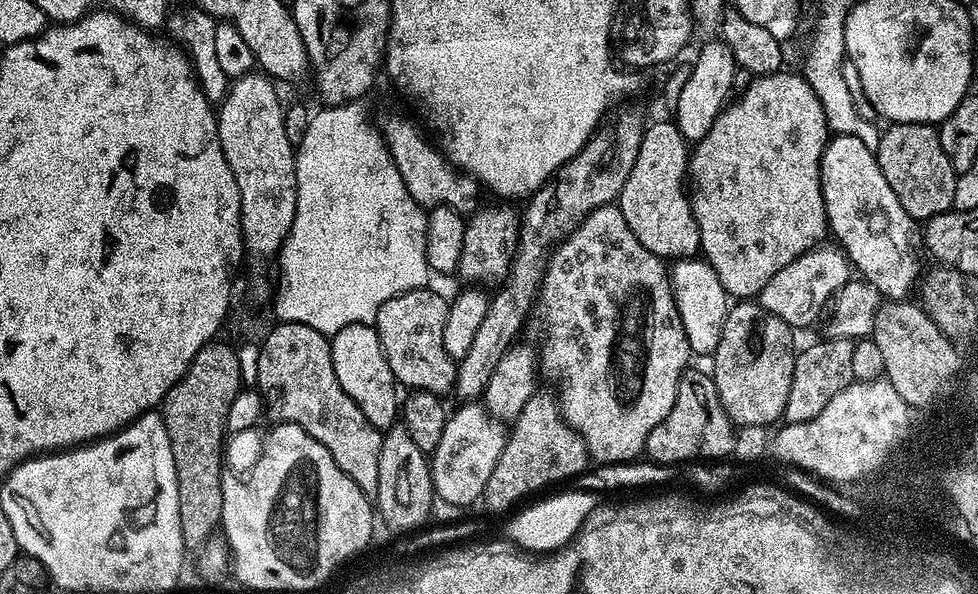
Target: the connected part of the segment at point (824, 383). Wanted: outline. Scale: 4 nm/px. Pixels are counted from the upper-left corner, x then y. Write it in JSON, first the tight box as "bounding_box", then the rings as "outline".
{"bounding_box":[783,338,855,424],"outline":[[[823,338],[817,344],[812,344],[809,348],[801,347],[796,353],[796,365],[794,366],[794,378],[790,382],[790,398],[786,398],[786,410],[783,419],[789,424],[806,422],[822,410],[826,410],[826,402],[838,394],[846,385],[853,383],[851,366],[855,343],[846,338]]]}

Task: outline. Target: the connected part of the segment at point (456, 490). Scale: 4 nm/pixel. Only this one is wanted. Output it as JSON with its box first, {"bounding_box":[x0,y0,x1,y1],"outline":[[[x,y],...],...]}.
{"bounding_box":[430,402,506,508],"outline":[[[464,402],[459,405],[461,408],[457,412],[453,411],[449,415],[446,426],[442,430],[442,438],[438,446],[430,454],[432,465],[432,486],[437,497],[440,496],[448,504],[453,504],[456,508],[464,508],[467,504],[472,504],[481,499],[484,495],[484,487],[494,471],[494,466],[504,449],[506,439],[506,428],[501,421],[495,419],[491,412],[480,402]]]}

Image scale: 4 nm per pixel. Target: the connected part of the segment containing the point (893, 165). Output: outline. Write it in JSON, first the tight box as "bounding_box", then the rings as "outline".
{"bounding_box":[874,123,958,222],"outline":[[[889,123],[880,133],[880,144],[874,149],[876,161],[890,182],[890,190],[902,202],[902,210],[917,222],[926,222],[954,208],[954,190],[958,174],[942,150],[940,133],[931,124]]]}

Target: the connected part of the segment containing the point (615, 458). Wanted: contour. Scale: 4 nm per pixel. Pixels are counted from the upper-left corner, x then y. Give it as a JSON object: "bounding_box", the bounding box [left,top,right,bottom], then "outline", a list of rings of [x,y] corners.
{"bounding_box":[538,204,690,465],"outline":[[[612,204],[594,210],[556,245],[552,255],[548,257],[548,268],[544,272],[544,280],[540,283],[538,293],[538,310],[540,306],[540,312],[548,323],[544,328],[544,345],[539,345],[538,348],[538,368],[543,375],[545,372],[546,375],[560,380],[560,411],[564,413],[568,425],[586,442],[589,457],[597,465],[632,462],[644,452],[646,438],[650,438],[650,430],[654,430],[654,426],[658,426],[658,422],[662,422],[666,414],[670,414],[670,406],[674,406],[674,398],[678,394],[678,382],[689,367],[690,351],[686,330],[683,329],[682,318],[679,317],[678,306],[672,293],[670,272],[666,264],[664,268],[664,264],[661,257],[650,254],[650,250],[646,250],[646,246],[642,246],[642,242],[634,238],[634,230],[626,226],[626,218],[622,218],[619,207]]]}

